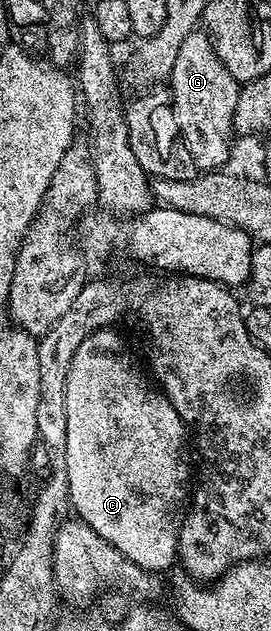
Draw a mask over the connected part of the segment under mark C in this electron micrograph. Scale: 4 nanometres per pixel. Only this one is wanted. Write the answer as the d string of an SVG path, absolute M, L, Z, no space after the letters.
M114 329L92 333L76 349L66 389L66 465L73 514L96 529L104 541L120 549L142 571L157 573L175 566L178 558L180 519L174 514L183 510L188 499L188 487L182 484L184 424L174 406L143 371Z

